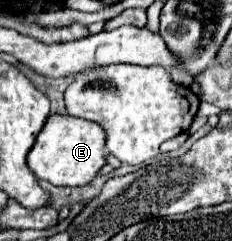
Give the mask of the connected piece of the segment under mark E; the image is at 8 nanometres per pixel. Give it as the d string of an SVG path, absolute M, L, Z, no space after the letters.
M52 113L40 129L30 153L28 153L28 167L36 175L36 179L44 179L52 185L60 187L78 187L90 183L100 167L106 163L106 147L104 147L104 131L100 125L78 119L72 115L58 115Z

